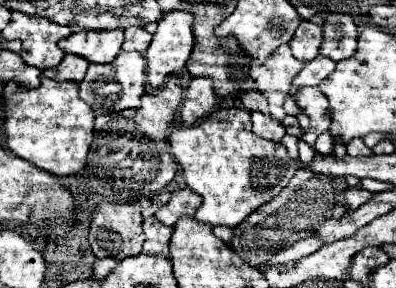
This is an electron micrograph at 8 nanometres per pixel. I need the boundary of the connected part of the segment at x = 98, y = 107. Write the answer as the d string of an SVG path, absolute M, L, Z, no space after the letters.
M120 51L112 63L92 63L84 81L80 83L80 97L94 109L96 115L118 113L130 107L140 107L140 97L146 91L146 59L142 53Z

